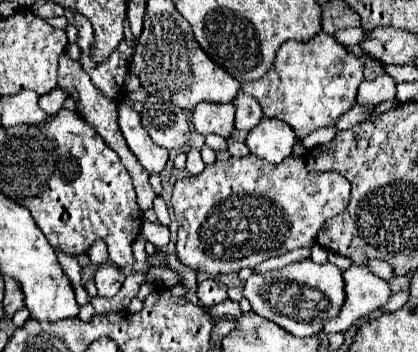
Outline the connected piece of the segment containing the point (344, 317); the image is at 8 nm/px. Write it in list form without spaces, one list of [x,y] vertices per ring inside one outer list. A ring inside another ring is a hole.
[[[352,264],[342,276],[346,282],[346,302],[338,316],[324,326],[326,334],[348,330],[358,318],[384,306],[392,294],[388,282],[374,276],[364,264]]]

